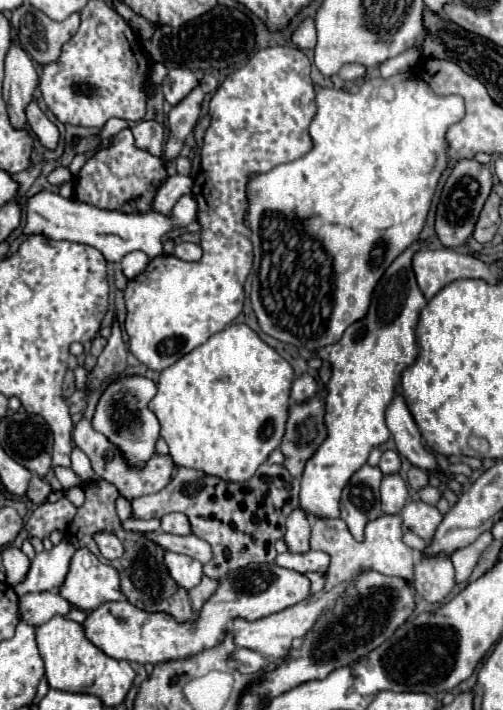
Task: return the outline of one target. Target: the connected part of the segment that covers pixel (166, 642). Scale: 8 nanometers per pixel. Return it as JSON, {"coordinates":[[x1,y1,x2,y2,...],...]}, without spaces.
{"coordinates":[[253,564,245,570,237,570,237,574,229,574,229,578,221,578,217,592,203,606,201,614,193,622,179,624,169,614,149,614,145,610,137,610,127,600,105,602,99,608,91,610,85,618,83,632,99,650,107,656,127,662,139,664,159,664,165,660,177,660,191,654,197,654,205,648,213,648,223,640,223,632,227,630,229,620,245,618,257,620,275,612,281,612,293,604,303,602,309,596,311,582,305,574,279,568,277,564]]}

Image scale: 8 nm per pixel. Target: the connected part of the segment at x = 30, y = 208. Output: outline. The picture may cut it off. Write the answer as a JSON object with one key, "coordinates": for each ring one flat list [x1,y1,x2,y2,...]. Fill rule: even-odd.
{"coordinates":[[37,192,25,202,27,208,27,226,25,234,43,234,51,240,73,240,87,246,97,248,107,262,121,262,125,254,141,250,149,258,157,258,163,254,161,238,173,230,173,228,185,228,197,218,197,202,193,202,193,196,185,194,179,198,179,202,173,208,171,216,165,216,161,212,153,214,121,214,113,210,99,210,95,206,67,200,61,194,55,192]]}

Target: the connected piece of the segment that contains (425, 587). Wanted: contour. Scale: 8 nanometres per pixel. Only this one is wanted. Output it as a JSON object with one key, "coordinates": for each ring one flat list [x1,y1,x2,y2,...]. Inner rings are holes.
{"coordinates":[[421,556,415,562,413,586,423,600,441,602,455,586,451,560,447,556]]}

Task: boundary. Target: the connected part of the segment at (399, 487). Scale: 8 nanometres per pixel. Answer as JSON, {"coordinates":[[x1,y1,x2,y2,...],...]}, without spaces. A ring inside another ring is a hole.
{"coordinates":[[387,474,381,482,381,502,385,514,397,514,407,502,407,484,399,474]]}

